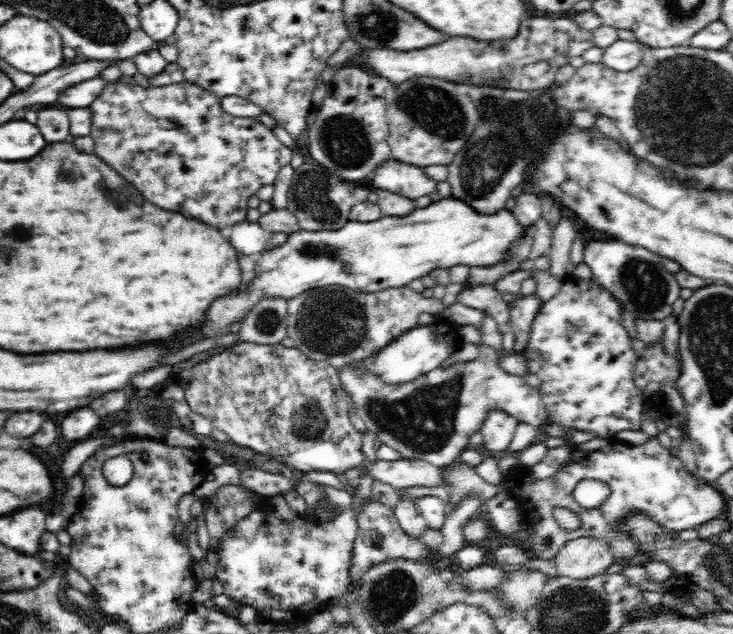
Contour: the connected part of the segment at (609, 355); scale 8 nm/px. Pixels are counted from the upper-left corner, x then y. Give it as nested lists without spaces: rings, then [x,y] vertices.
[[[568,278],[562,282],[560,292],[540,306],[524,358],[528,360],[530,374],[536,374],[542,380],[540,394],[548,410],[548,422],[562,424],[568,430],[592,432],[598,438],[614,438],[614,434],[622,430],[640,430],[640,412],[646,398],[636,386],[634,368],[638,358],[634,356],[630,334],[622,324],[622,310],[622,304],[594,278]]]

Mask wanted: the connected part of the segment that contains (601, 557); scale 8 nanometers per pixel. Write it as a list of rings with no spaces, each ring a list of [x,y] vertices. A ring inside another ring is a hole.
[[[594,536],[574,538],[560,548],[554,558],[560,576],[586,580],[598,574],[604,574],[604,568],[614,564],[612,548]]]

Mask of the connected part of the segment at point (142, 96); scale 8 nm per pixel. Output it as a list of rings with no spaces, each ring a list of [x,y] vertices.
[[[122,78],[120,82],[114,82],[114,84],[108,84],[106,90],[96,98],[96,102],[90,106],[94,116],[92,116],[92,138],[94,138],[94,154],[100,156],[106,164],[110,164],[116,172],[120,172],[130,184],[134,184],[142,196],[156,204],[158,208],[164,208],[164,210],[172,210],[172,212],[180,212],[184,218],[190,218],[190,220],[198,220],[202,224],[208,224],[210,228],[216,228],[216,230],[222,230],[226,226],[236,226],[236,224],[242,224],[246,220],[246,202],[252,194],[256,194],[262,186],[266,184],[274,184],[274,180],[278,178],[280,170],[284,166],[290,164],[292,160],[292,154],[294,150],[288,150],[282,142],[278,142],[278,138],[272,134],[272,128],[268,128],[266,124],[258,122],[256,118],[236,118],[236,116],[230,116],[222,110],[220,106],[220,98],[216,98],[214,94],[202,90],[200,86],[196,84],[190,84],[190,82],[182,82],[182,84],[172,84],[172,86],[160,86],[160,88],[140,88],[136,86],[136,82],[132,78]]]

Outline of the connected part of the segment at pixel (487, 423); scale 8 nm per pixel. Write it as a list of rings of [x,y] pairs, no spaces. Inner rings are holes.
[[[488,414],[482,424],[482,436],[484,436],[484,448],[492,452],[492,456],[504,456],[510,452],[510,444],[514,440],[518,420],[508,414]]]

